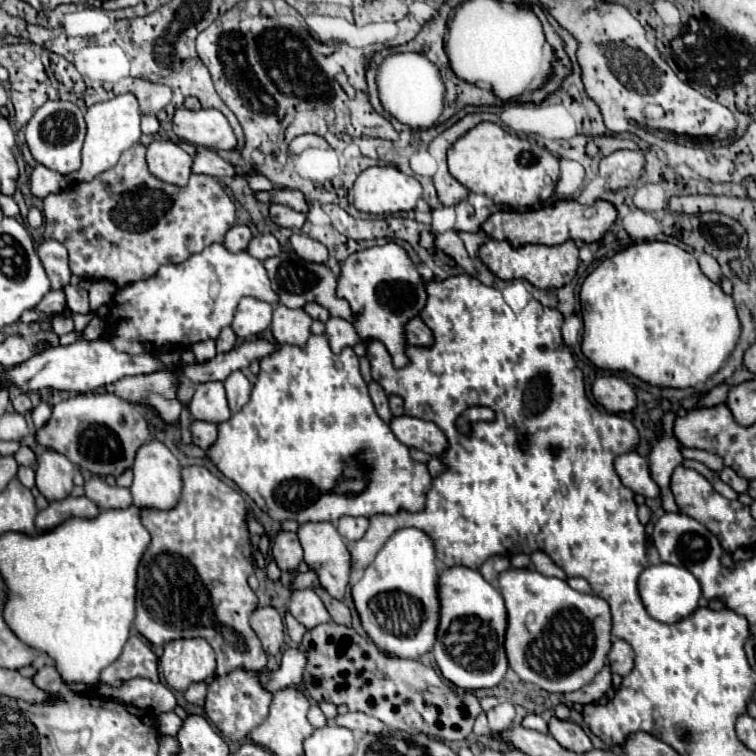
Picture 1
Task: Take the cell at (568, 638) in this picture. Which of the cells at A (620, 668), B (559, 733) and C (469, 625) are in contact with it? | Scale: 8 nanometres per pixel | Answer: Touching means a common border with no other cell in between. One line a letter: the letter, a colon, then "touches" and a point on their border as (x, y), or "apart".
A: touches (609, 651)
B: apart
C: touches (506, 625)

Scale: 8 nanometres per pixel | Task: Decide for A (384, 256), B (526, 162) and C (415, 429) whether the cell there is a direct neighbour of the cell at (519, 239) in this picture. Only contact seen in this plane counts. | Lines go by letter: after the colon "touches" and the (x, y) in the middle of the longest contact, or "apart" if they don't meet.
A: apart
B: touches (526, 209)
C: apart

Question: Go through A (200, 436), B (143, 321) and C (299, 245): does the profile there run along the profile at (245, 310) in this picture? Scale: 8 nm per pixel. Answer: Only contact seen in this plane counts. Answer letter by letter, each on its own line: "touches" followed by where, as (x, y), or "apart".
A: apart
B: touches (254, 298)
C: apart

